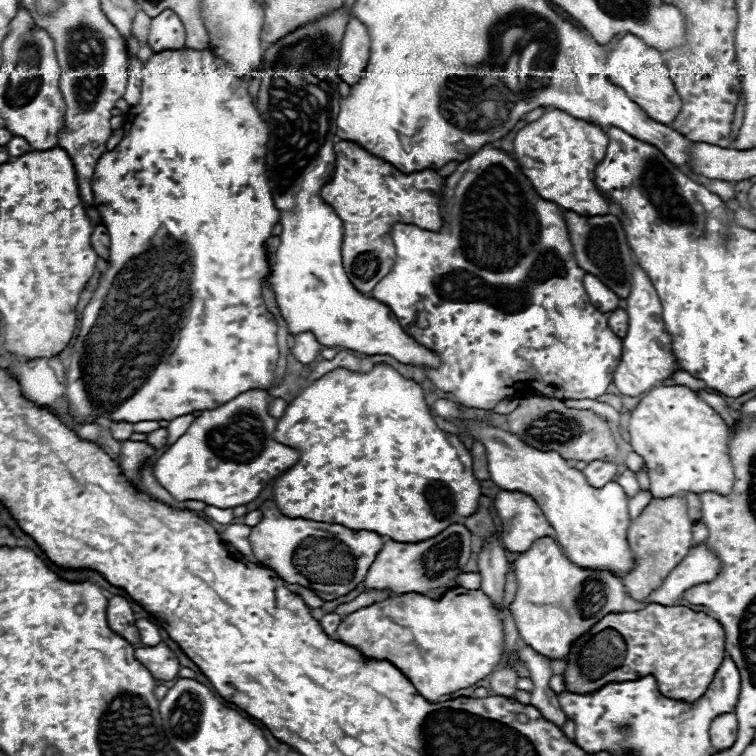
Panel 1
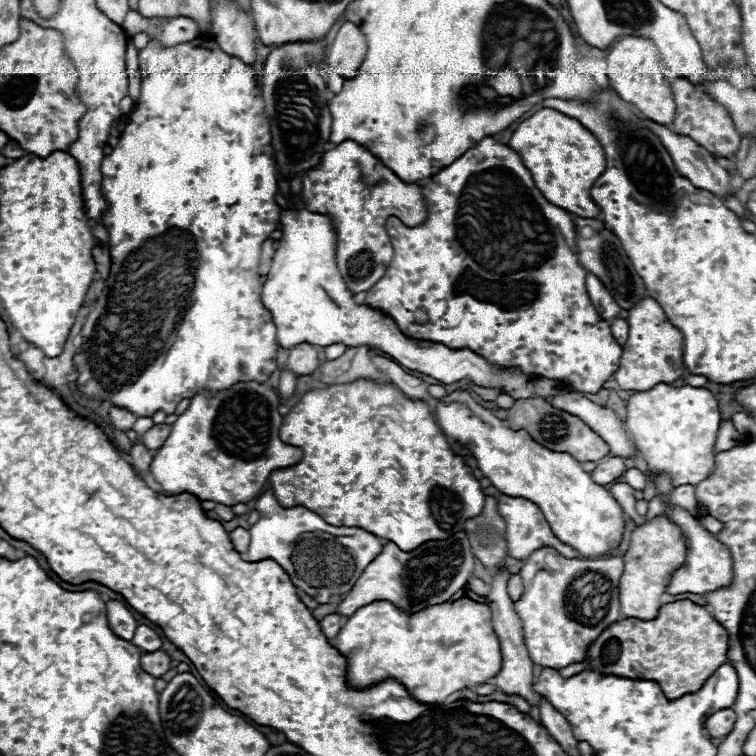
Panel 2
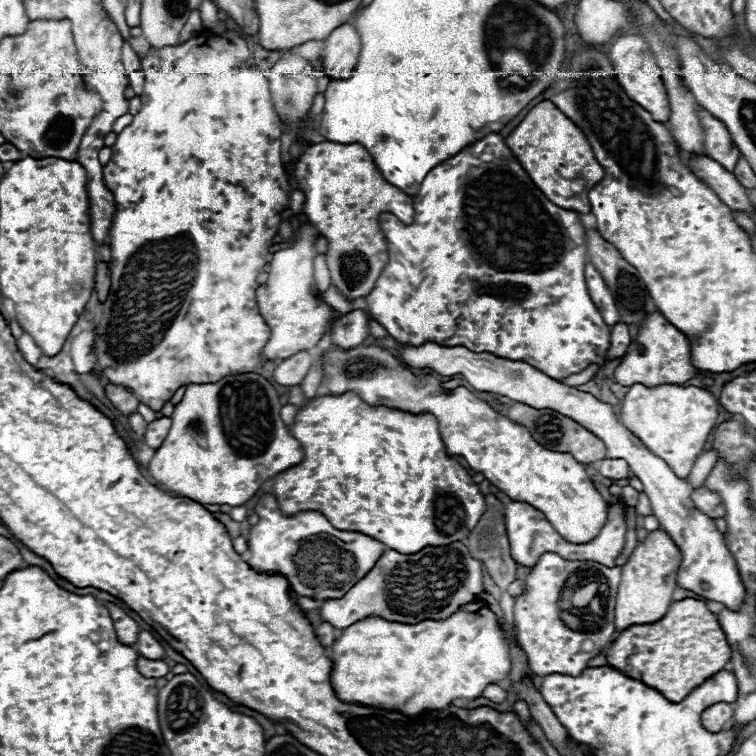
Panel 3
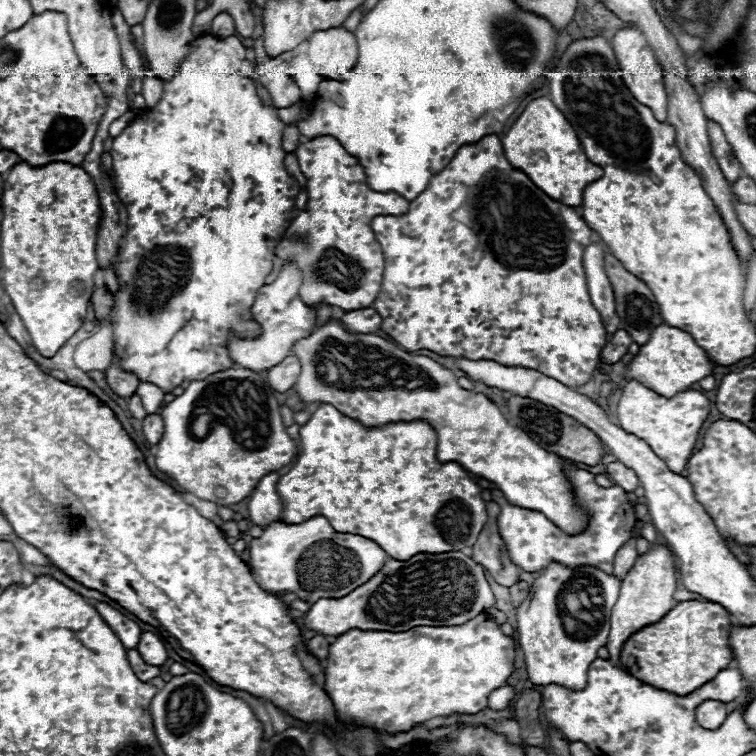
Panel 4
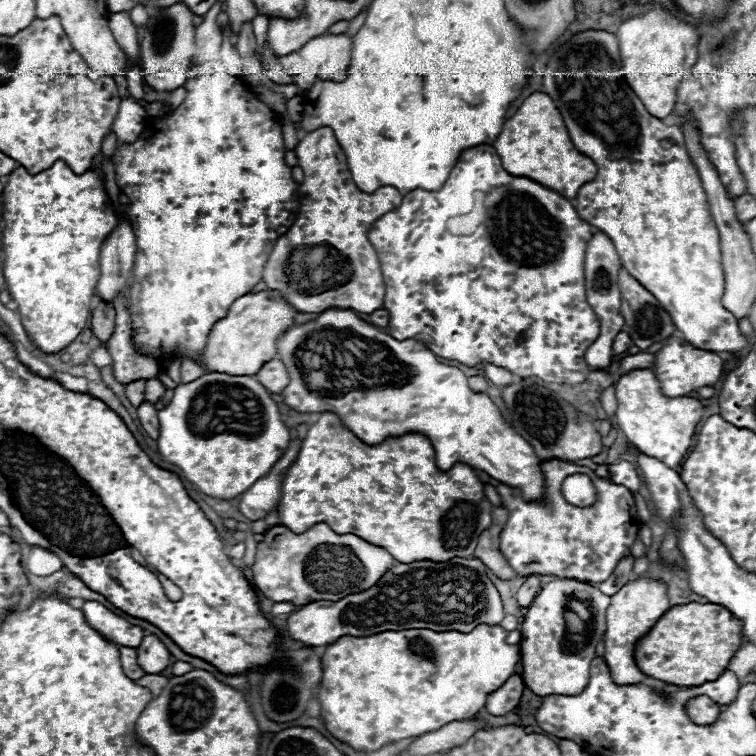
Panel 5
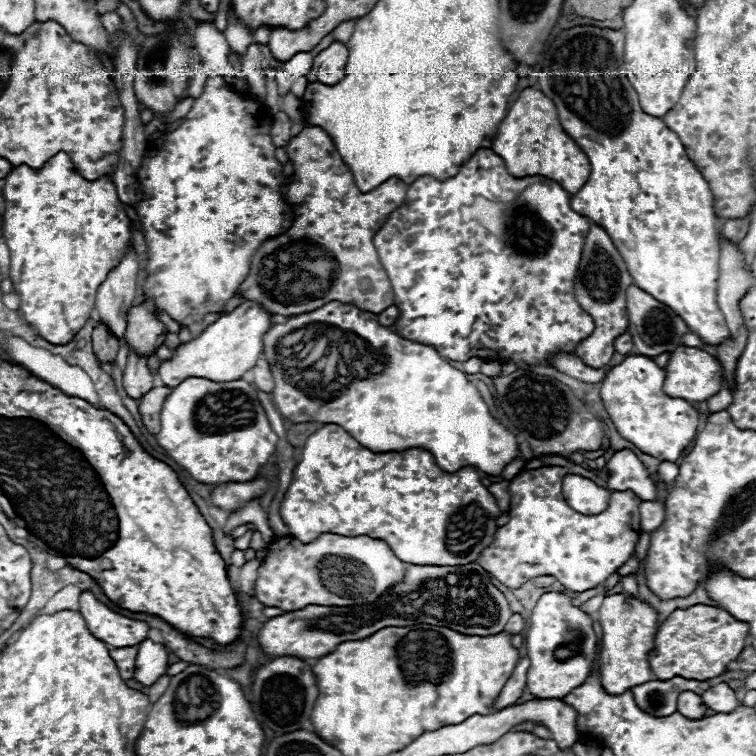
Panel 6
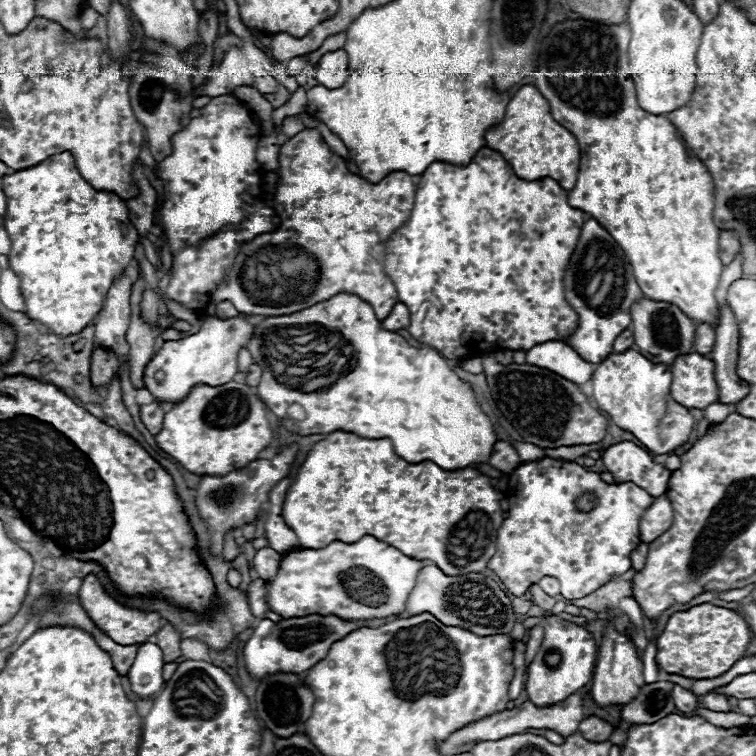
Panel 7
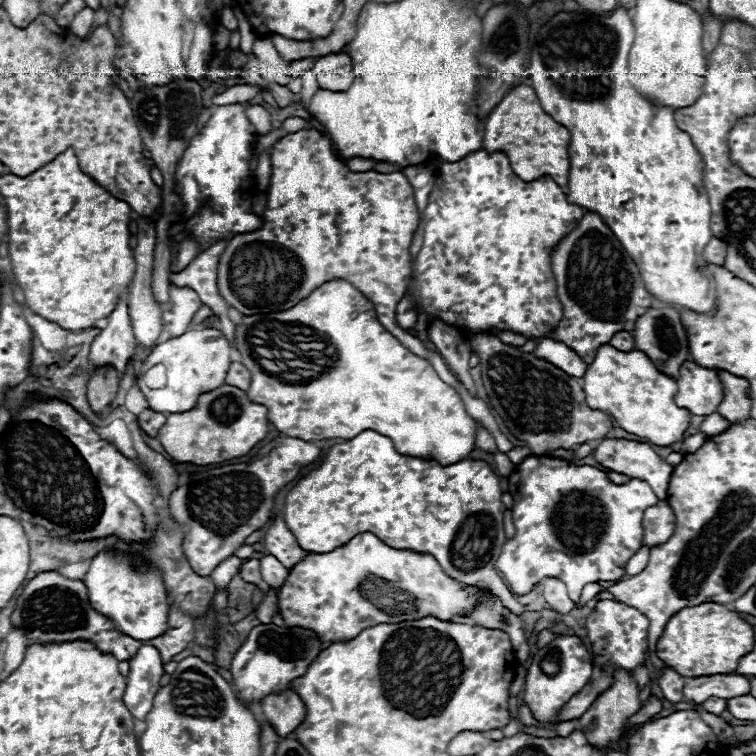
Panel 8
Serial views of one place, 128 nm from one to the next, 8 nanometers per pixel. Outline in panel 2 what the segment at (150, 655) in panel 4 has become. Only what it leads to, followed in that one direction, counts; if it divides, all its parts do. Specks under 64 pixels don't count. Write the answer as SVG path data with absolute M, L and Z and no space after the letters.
M138 626L132 642L136 642L136 646L140 646L140 650L160 650L160 646L162 646L162 640L158 638L158 634L148 626Z

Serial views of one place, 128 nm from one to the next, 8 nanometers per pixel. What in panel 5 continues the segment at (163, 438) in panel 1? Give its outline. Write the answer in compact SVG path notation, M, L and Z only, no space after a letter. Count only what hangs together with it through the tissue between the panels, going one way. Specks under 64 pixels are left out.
M144 400L138 406L138 420L140 420L142 428L148 432L148 436L156 440L158 438L158 414L156 414L154 404L150 404L150 402Z

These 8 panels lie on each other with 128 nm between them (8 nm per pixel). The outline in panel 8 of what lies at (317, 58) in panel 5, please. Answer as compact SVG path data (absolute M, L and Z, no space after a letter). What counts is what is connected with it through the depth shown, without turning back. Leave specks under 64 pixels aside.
M328 54L322 56L314 68L312 74L316 76L318 84L322 90L332 90L332 92L344 92L352 86L354 76L352 74L352 64L348 54Z

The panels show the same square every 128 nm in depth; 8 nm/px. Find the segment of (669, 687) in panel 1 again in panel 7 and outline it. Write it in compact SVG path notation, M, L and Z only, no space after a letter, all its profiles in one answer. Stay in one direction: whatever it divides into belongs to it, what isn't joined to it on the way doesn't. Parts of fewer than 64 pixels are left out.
M698 604L684 612L674 612L664 632L656 640L656 662L668 674L680 674L686 678L716 678L728 672L736 660L740 660L750 644L750 628L744 618L728 608Z

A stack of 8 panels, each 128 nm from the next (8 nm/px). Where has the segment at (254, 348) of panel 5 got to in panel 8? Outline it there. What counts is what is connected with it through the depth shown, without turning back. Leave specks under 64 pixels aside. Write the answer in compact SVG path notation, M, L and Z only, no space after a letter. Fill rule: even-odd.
M212 328L188 330L178 338L156 344L152 352L146 356L138 378L138 386L148 400L148 408L162 414L180 414L180 410L192 410L200 394L224 384L224 378L230 366L230 350L232 350L230 342L218 330L212 330ZM156 364L166 366L166 378L168 378L166 386L160 390L152 390L142 382L142 374Z

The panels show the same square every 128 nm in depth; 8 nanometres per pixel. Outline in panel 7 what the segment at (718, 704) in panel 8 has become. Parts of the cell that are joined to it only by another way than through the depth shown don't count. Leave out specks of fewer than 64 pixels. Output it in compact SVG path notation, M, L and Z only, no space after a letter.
M710 692L704 696L704 708L712 710L712 712L728 712L730 704L728 704L728 698L724 694Z

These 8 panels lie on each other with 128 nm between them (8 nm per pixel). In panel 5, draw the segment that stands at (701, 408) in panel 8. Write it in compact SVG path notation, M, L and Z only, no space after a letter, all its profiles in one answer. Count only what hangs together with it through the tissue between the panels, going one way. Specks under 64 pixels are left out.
M670 336L664 342L664 346L658 350L656 362L652 364L652 368L660 380L662 392L670 398L676 398L676 396L686 396L690 392L696 392L704 386L716 386L722 378L722 364L724 360L716 352L700 350L688 344L686 340L682 340L680 336Z

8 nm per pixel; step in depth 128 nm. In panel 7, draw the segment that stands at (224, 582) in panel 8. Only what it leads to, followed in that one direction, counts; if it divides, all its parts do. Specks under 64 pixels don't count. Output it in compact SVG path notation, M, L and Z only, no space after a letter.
M228 532L226 544L224 544L224 550L222 550L222 556L224 556L226 562L234 562L238 554L240 554L240 548L236 546L236 542L234 542L234 538L232 538L232 532Z

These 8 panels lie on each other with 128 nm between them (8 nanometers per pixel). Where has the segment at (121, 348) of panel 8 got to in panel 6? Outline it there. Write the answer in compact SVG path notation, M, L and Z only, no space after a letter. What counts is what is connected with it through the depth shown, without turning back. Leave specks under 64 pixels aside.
M130 250L120 264L110 270L108 278L100 284L96 294L96 310L100 322L118 338L124 338L126 316L134 306L138 276L138 256Z

